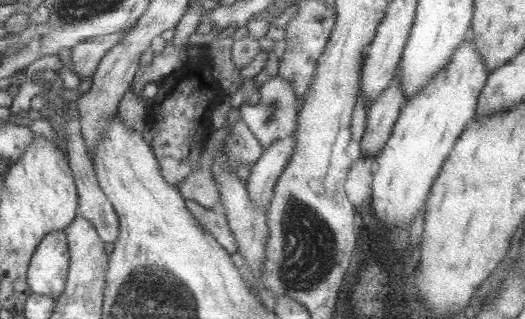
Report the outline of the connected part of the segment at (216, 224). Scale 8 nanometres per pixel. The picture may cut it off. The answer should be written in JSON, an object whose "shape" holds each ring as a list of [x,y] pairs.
{"shape":[[[185,200],[184,203],[189,213],[191,213],[191,216],[199,222],[199,225],[207,231],[207,233],[210,233],[217,240],[217,243],[221,245],[226,252],[230,254],[237,252],[236,241],[223,213],[219,212],[218,209],[207,210],[190,200]]]}

